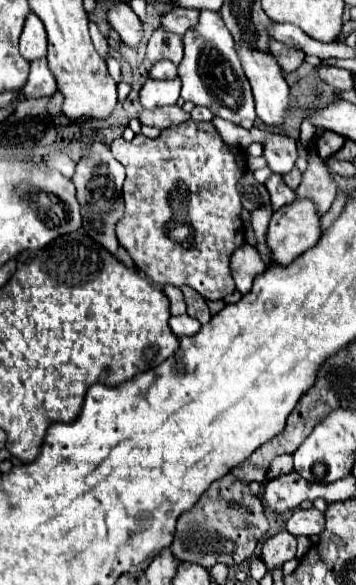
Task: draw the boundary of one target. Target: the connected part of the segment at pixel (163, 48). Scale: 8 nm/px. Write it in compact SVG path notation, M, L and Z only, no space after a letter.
M157 28L147 44L147 60L155 64L159 60L181 60L183 58L183 36L171 34L165 28Z

